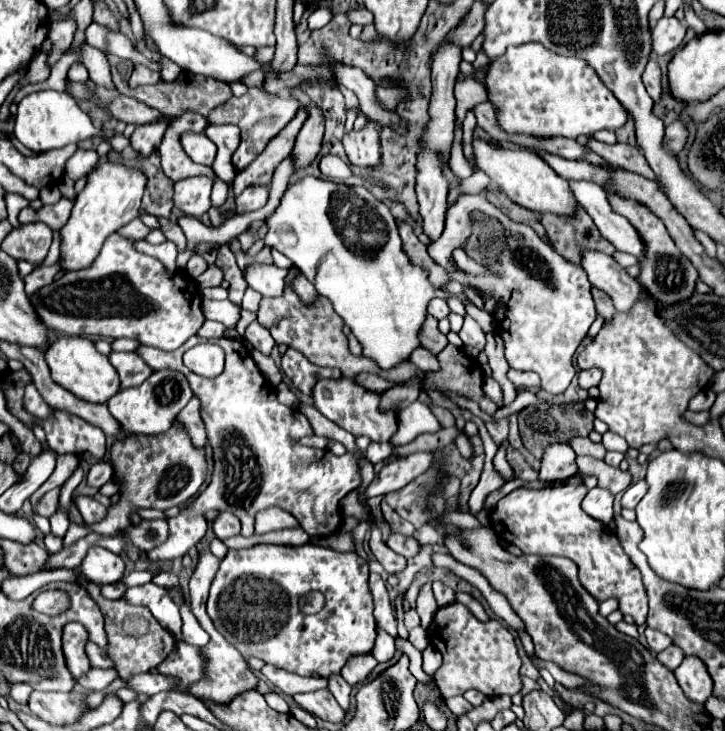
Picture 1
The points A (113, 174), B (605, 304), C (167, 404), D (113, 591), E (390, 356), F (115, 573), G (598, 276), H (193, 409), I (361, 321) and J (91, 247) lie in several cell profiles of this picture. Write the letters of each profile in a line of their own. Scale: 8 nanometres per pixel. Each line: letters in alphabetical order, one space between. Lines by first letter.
A J
B
C
D
E I
F
G
H

